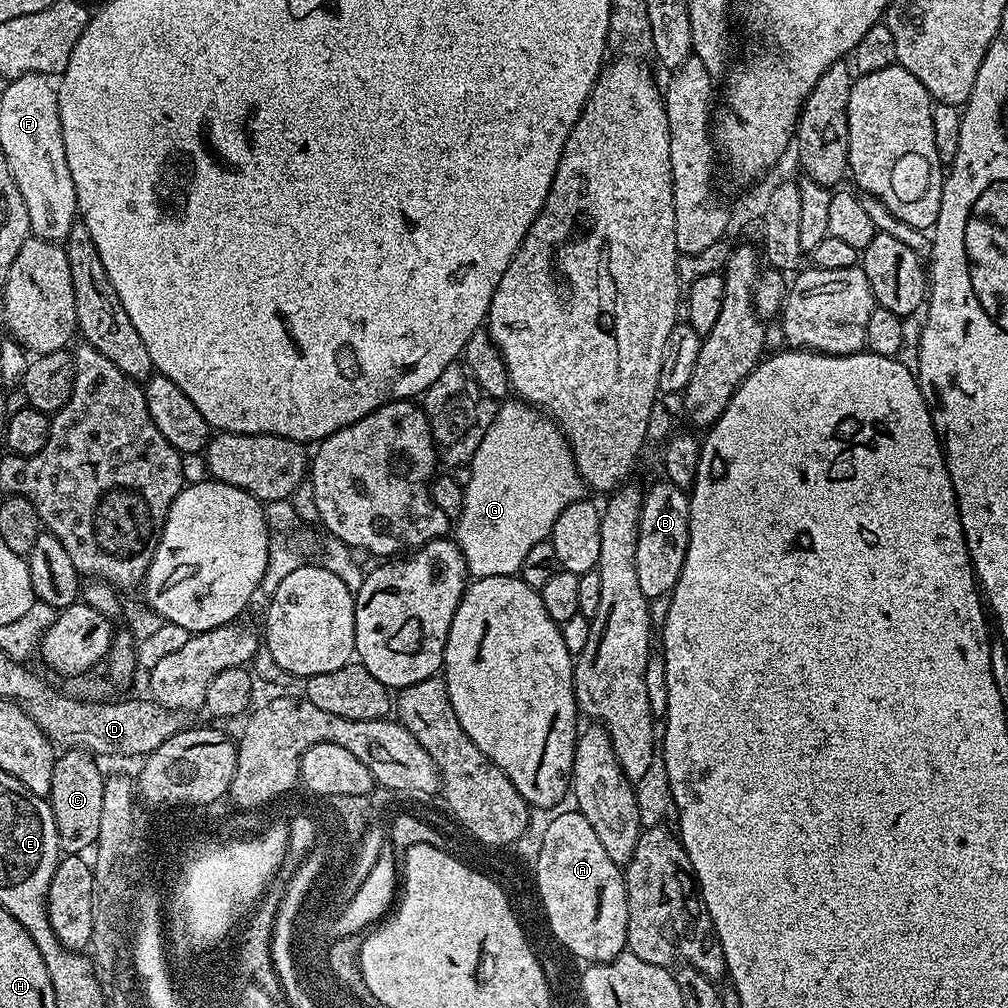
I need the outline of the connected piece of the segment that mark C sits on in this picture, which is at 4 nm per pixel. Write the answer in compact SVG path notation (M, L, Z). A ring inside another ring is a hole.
M69 748L57 755L54 778L50 780L50 794L46 799L54 814L54 826L58 826L61 853L74 854L96 836L102 813L103 786L103 776L96 765L96 758L90 752L82 748Z

